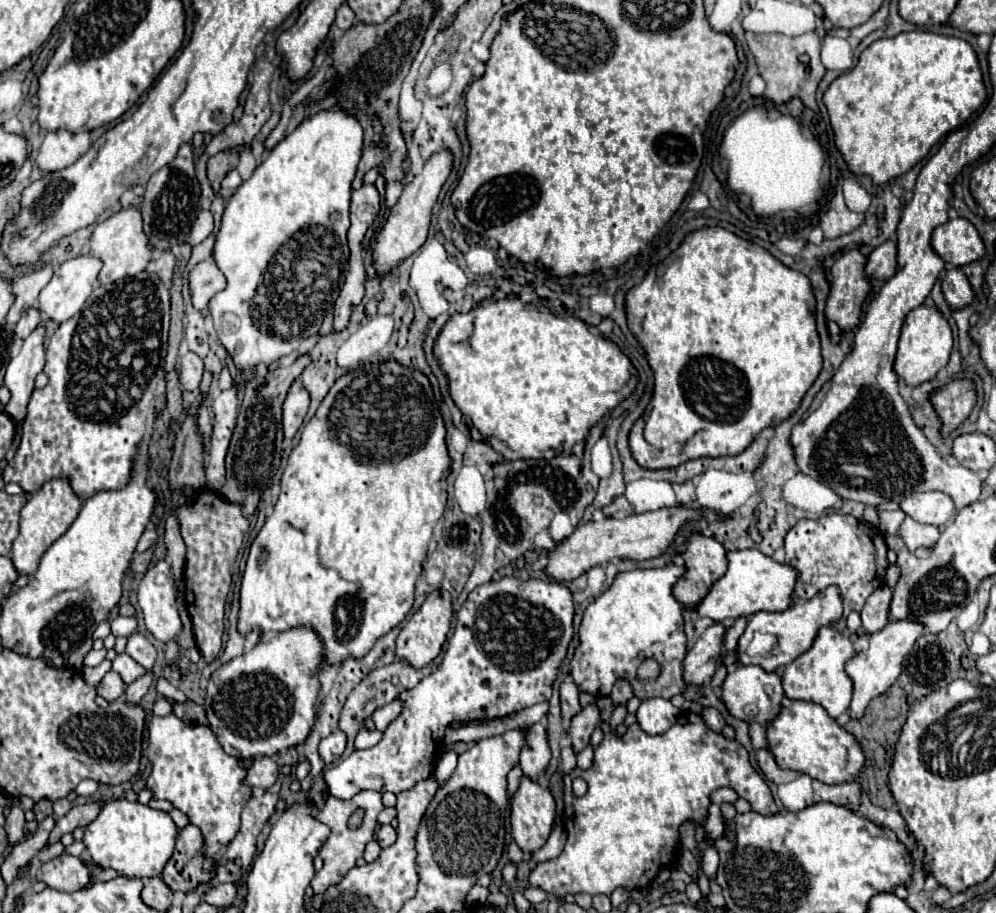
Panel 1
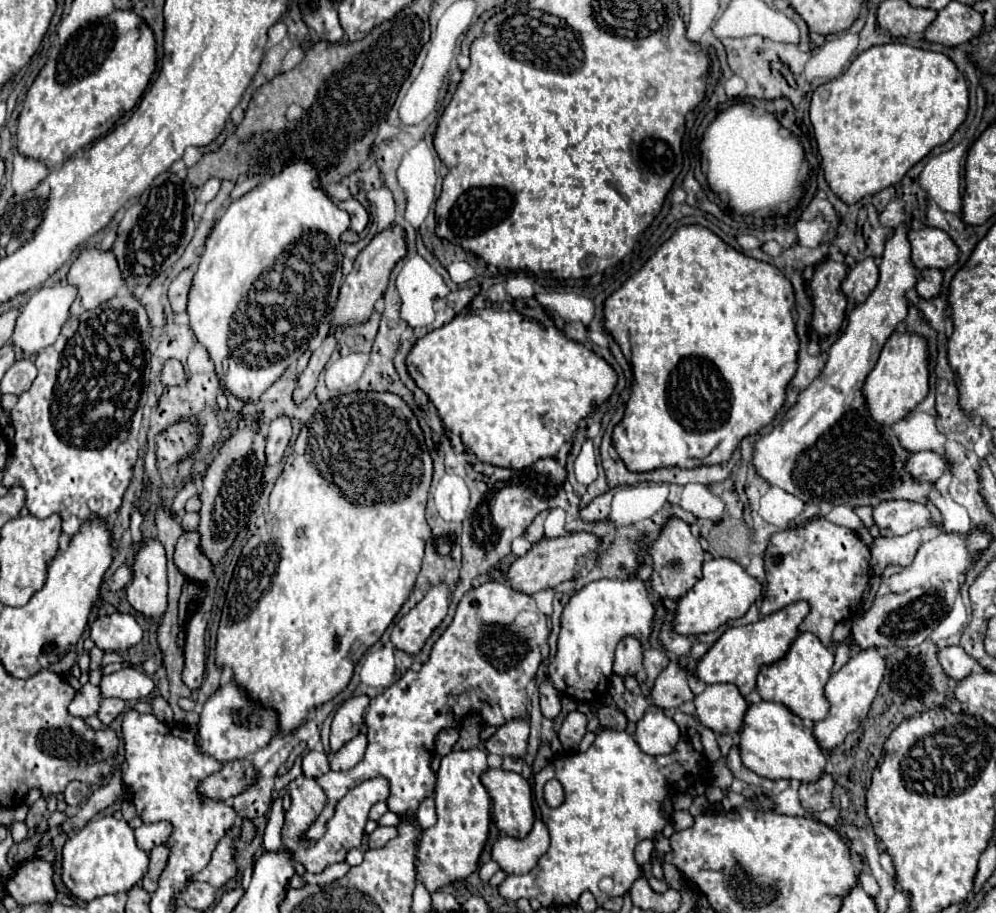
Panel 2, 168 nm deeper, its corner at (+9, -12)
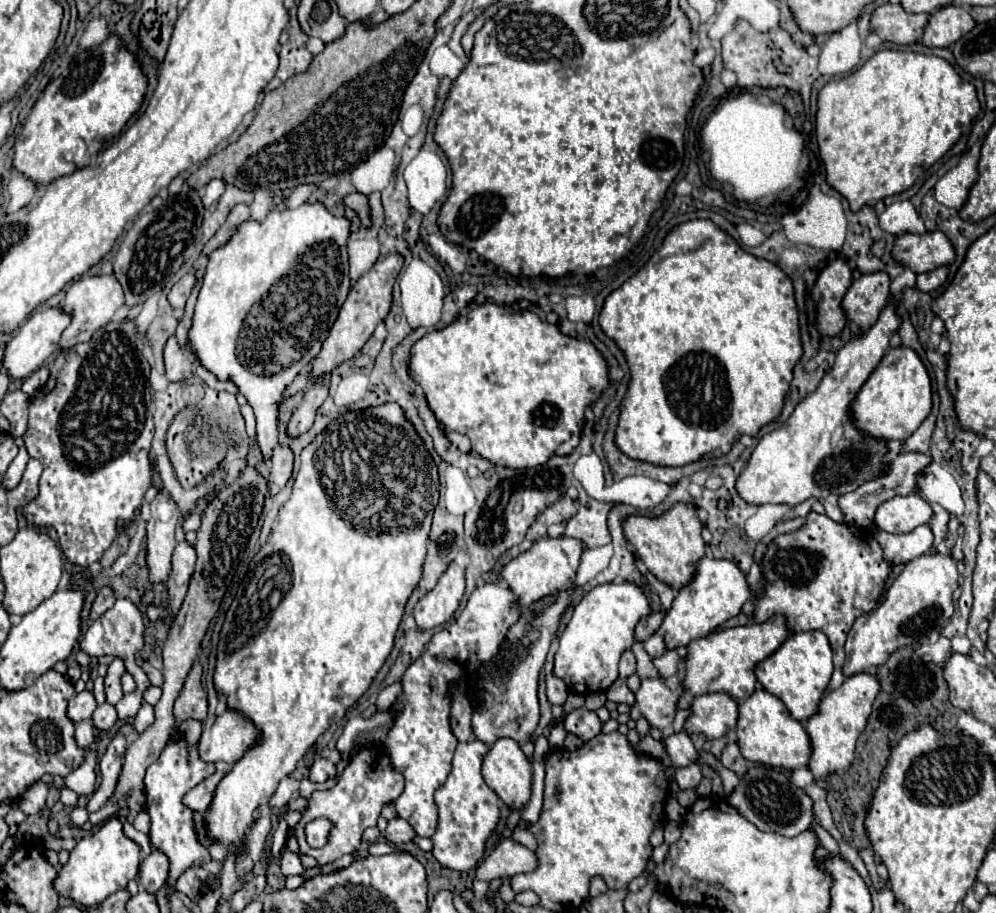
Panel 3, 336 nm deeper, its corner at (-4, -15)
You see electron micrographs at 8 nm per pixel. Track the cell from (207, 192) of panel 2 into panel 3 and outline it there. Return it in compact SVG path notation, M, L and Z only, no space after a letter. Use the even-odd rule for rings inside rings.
M214 178L214 180L206 186L206 190L204 190L204 196L202 196L204 206L206 206L208 210L212 210L212 208L214 208L214 204L222 198L224 190L226 190L226 182L224 182L224 180Z

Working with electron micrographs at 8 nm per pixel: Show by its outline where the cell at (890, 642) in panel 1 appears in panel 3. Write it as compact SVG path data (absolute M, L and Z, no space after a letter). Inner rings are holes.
M860 672L858 676L848 676L844 684L832 692L828 692L818 708L818 714L812 716L806 724L806 732L812 740L812 758L810 770L814 778L824 778L830 772L846 772L854 760L854 746L858 736L864 732L872 702L878 696L878 678L868 672Z

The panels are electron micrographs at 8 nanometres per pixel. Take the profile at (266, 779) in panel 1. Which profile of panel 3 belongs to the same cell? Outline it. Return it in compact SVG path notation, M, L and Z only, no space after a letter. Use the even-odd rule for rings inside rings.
M218 770L214 772L210 778L202 780L202 784L198 784L196 788L192 788L186 796L184 796L184 804L196 812L202 812L206 814L210 804L212 804L212 798L214 798L214 788L218 786L218 782L222 780L222 776L226 776L226 772Z

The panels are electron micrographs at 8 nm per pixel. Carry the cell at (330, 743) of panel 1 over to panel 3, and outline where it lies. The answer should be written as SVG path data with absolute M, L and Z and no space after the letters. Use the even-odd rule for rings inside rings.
M318 756L314 760L314 764L310 766L310 780L312 782L326 782L328 778L334 778L334 776L336 776L336 766L328 758Z

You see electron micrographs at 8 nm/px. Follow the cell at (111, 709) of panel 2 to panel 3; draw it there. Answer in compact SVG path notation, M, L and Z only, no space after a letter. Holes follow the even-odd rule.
M108 702L102 704L102 706L98 706L96 712L94 712L94 716L92 716L94 726L100 728L100 730L106 730L106 732L116 724L116 720L118 720L118 712L116 712L116 708L114 708L112 704L108 704Z

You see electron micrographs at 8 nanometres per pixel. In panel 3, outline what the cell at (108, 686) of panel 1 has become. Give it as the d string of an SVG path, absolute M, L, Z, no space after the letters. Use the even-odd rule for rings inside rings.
M84 690L70 700L68 716L70 716L72 722L78 724L82 720L90 720L90 716L94 714L94 708L98 708L98 702L96 702L94 694L90 690Z

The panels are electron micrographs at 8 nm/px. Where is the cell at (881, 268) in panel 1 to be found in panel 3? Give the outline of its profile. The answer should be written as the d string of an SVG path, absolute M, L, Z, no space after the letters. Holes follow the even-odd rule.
M886 272L862 274L848 288L842 306L850 322L860 326L860 332L868 330L880 316L890 296L890 278Z

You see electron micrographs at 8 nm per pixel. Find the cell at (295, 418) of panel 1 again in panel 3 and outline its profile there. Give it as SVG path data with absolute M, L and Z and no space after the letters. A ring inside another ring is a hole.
M282 444L278 448L274 448L272 452L272 468L270 468L270 480L276 484L276 486L284 486L288 482L288 478L292 476L292 460L294 460L294 454L292 454L292 448L288 444Z

